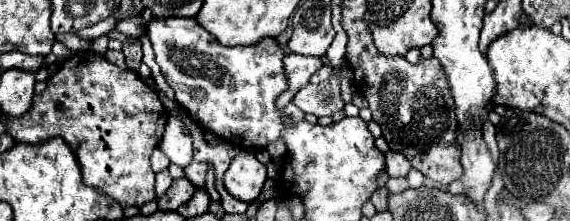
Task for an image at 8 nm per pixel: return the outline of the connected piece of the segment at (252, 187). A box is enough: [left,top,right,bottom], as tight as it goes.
[224,151,266,203]

